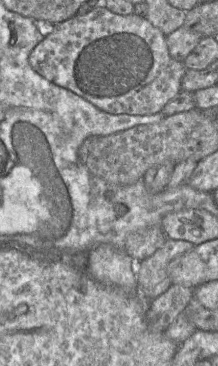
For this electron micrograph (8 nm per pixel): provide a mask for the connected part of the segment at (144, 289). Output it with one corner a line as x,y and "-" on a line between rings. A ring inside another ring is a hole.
167,239
153,255
137,266
137,293
151,302
172,285
168,275
169,263
188,252
194,245
188,241

